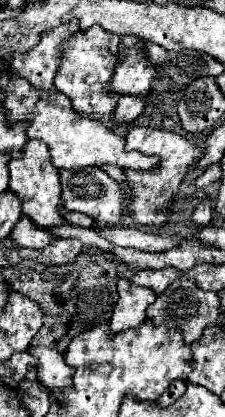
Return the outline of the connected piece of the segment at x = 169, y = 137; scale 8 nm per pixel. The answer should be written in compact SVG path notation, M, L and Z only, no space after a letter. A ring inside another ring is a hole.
M133 128L127 134L127 144L125 150L139 150L143 154L157 154L161 158L161 168L159 174L129 174L129 184L133 188L133 200L131 200L131 216L137 224L153 224L161 226L167 222L167 212L161 212L169 208L171 200L175 198L179 190L179 182L187 174L189 166L199 162L203 156L203 150L197 148L191 140L185 136L179 136L171 130L157 130L157 128Z

